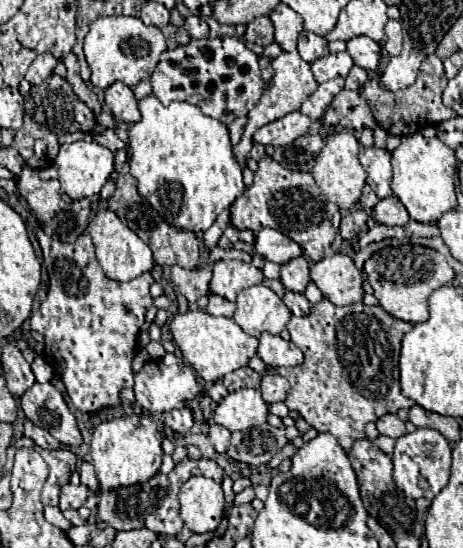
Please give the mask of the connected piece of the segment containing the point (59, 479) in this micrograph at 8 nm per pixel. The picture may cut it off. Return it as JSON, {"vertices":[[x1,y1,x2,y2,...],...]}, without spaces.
{"vertices":[[22,436,22,446,36,448,40,452,40,456,46,460,46,464,50,468,50,476,48,476,48,480,44,484,44,494,42,494,44,496,44,504,46,506,58,506,60,488,64,484,68,484,70,474,76,468,76,456,70,450,66,450,66,448,60,448,60,450,44,450,38,444,34,444,32,440,28,440,26,436]]}

